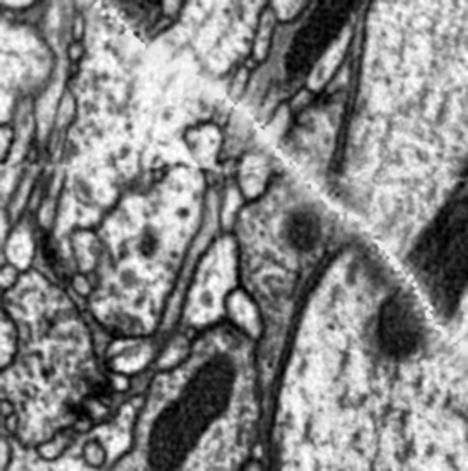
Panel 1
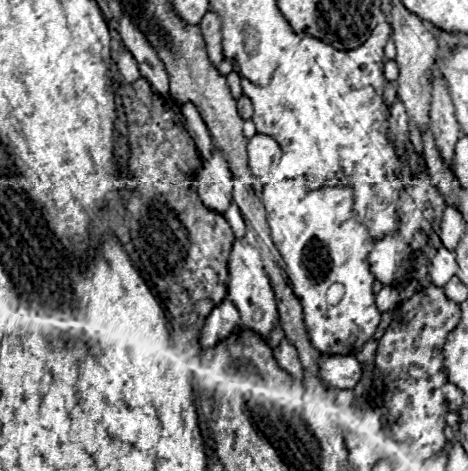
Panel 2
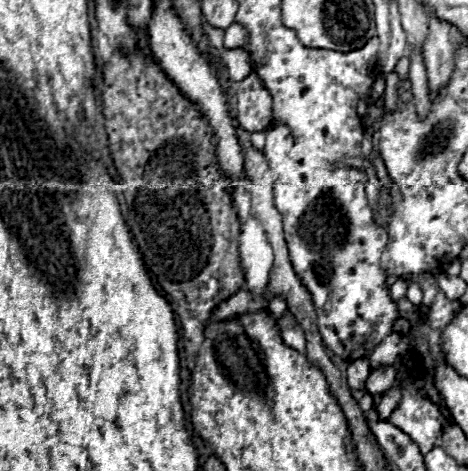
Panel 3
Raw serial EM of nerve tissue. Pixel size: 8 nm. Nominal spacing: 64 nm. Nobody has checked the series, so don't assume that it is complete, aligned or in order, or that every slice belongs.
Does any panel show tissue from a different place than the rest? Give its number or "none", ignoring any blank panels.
none

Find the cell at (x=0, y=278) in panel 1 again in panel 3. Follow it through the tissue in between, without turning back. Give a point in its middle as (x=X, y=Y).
(x=454, y=287)

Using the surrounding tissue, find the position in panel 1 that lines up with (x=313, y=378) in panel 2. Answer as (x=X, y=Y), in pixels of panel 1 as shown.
(x=150, y=362)

